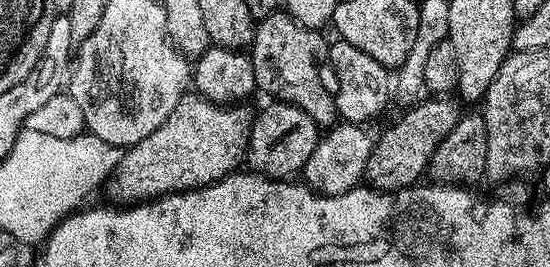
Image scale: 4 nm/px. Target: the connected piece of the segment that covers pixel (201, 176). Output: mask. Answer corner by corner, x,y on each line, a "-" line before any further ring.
195,91
183,93
178,99
178,103
174,106
174,111
170,111
170,115
166,115
166,123
162,123
162,127
158,127
158,131
154,131
154,135
146,135
146,139
139,141
137,145
124,149
124,157
118,163
118,167
112,172
111,177
106,182
106,190
108,189
109,202
119,203
121,206
127,207
142,201
151,201
153,197
162,197
166,193
181,193
187,189
201,189
207,185
213,185
216,181
220,181
223,177
229,177
231,173
237,172
241,168
242,162
245,160
248,152
248,140
250,139
250,131
254,120
253,110
248,110
249,106
244,103
224,104
214,101
207,101
205,97
200,96

